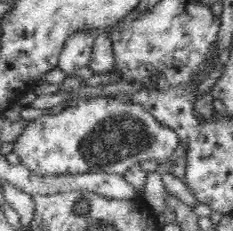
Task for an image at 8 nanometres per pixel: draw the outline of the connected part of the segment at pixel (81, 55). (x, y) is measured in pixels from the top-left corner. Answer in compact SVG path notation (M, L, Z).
M88 29L71 32L64 41L57 67L68 76L73 76L74 70L88 66L89 54L92 52L95 38L96 32Z

